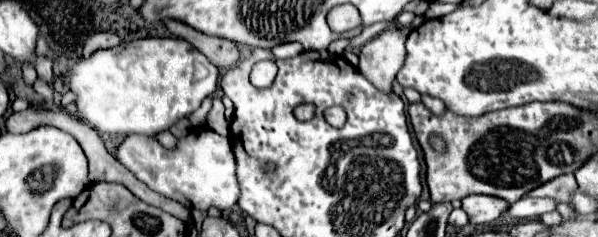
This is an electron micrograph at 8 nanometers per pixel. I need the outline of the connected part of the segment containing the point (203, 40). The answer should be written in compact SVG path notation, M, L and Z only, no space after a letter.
M164 20L164 26L178 38L184 38L188 40L192 46L196 46L202 54L208 56L208 60L212 60L218 68L228 68L228 66L234 66L236 60L240 58L238 50L236 50L236 44L234 42L228 42L224 38L218 38L218 36L208 36L204 32L198 32L194 30L192 26L184 24L184 22L178 22L178 20Z

